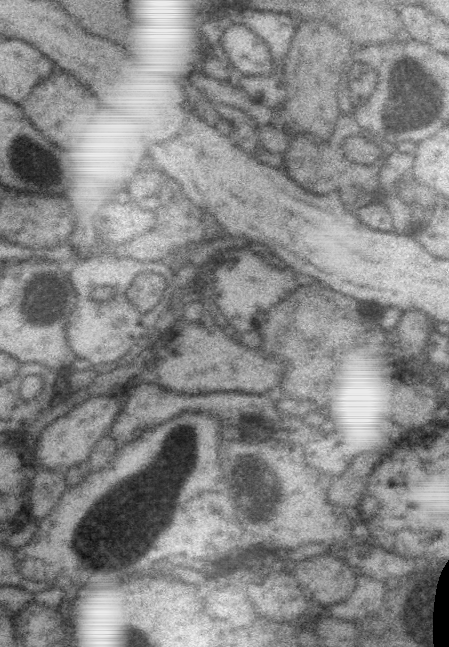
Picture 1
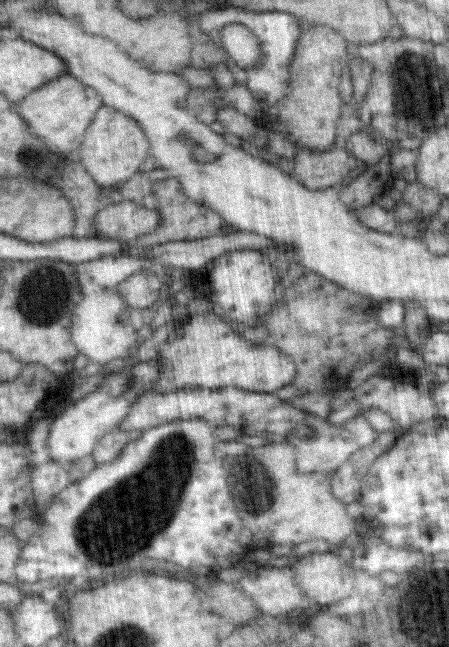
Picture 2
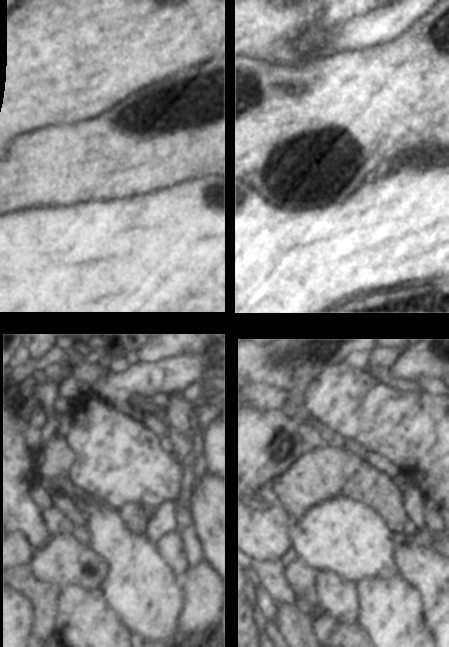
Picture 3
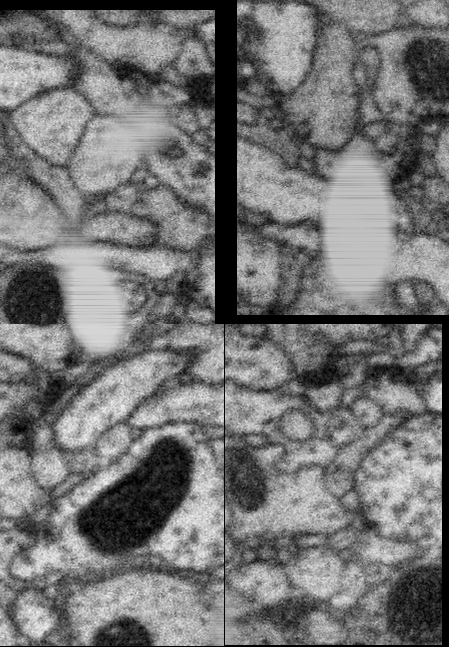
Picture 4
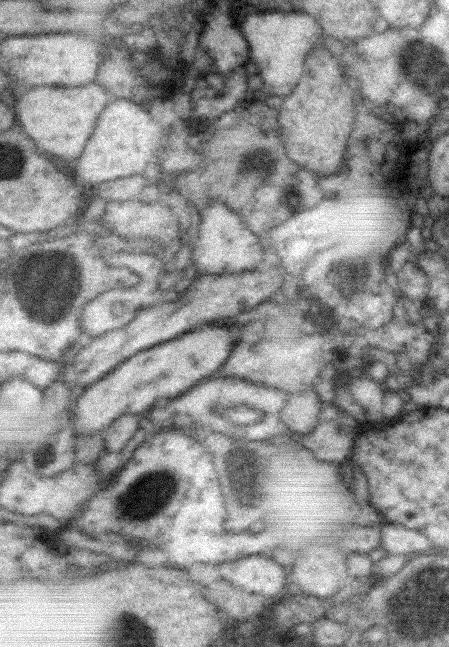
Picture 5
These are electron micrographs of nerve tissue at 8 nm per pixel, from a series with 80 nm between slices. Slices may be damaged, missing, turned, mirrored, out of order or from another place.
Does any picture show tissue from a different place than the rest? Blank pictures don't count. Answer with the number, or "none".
3

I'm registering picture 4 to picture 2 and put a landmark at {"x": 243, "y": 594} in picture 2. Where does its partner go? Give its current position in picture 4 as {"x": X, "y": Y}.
{"x": 236, "y": 591}

